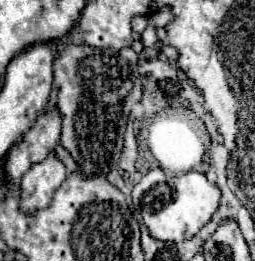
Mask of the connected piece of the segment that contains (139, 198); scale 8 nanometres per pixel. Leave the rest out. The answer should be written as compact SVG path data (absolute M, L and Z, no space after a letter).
M154 166L148 174L134 186L132 200L140 212L150 236L164 242L184 242L192 238L202 226L210 222L218 210L222 192L216 182L210 182L202 172L186 172L180 176L166 176L162 168Z

